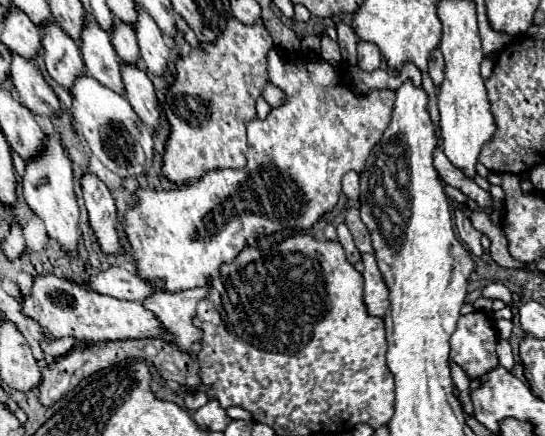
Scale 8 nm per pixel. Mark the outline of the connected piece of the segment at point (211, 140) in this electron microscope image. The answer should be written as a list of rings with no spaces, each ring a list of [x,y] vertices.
[[[231,16],[215,44],[191,48],[189,56],[177,60],[177,78],[165,102],[171,134],[165,146],[163,174],[171,182],[195,182],[215,168],[245,168],[245,128],[257,116],[255,100],[269,82],[267,52],[271,46],[273,40],[263,22],[247,26]]]

